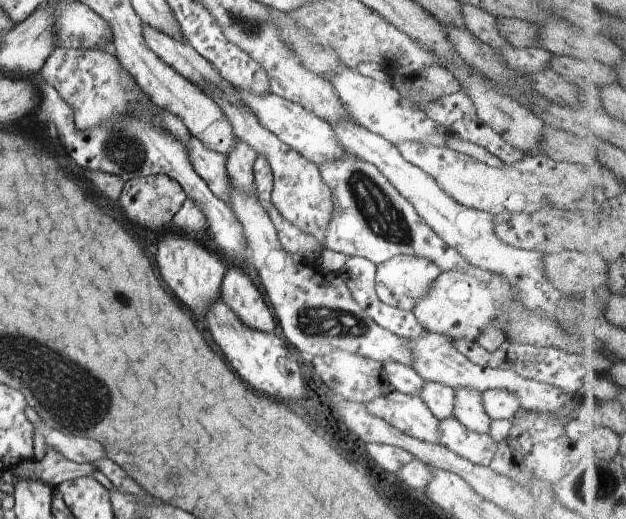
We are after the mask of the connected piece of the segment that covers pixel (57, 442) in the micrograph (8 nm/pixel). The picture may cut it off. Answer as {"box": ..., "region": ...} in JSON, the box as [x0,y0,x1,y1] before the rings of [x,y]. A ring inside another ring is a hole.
{"box":[45,429,107,463],"region":[[[48,429],[45,443],[75,463],[95,463],[107,458],[107,451],[99,441],[82,435],[65,435],[61,431]]]}

